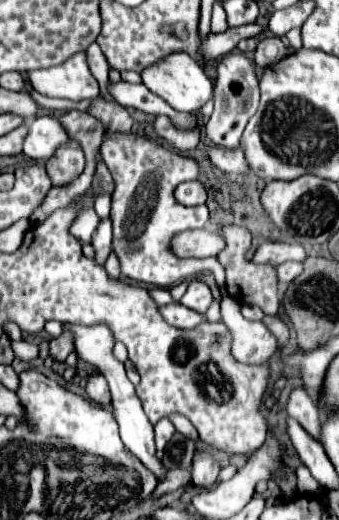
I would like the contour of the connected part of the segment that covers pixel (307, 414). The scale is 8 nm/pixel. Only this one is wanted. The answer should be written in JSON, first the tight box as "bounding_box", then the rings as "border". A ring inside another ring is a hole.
{"bounding_box":[288,388,322,440],"border":[[[302,388],[292,390],[288,400],[288,414],[294,416],[294,420],[298,420],[298,424],[302,424],[302,428],[306,428],[306,432],[310,432],[310,436],[318,440],[318,428],[322,424],[318,408]]]}

